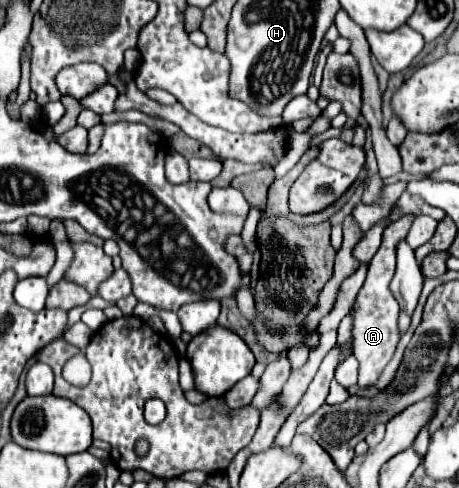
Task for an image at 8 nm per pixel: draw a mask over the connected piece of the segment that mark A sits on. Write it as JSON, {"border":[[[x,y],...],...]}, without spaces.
{"border":[[[403,215],[399,221],[391,223],[383,231],[383,243],[375,257],[369,263],[367,279],[363,287],[359,289],[359,295],[355,299],[355,323],[353,323],[353,355],[359,359],[359,387],[371,387],[379,381],[379,375],[391,361],[397,341],[399,341],[399,329],[397,329],[397,315],[399,315],[399,303],[395,301],[389,283],[395,275],[395,245],[403,241],[409,233],[411,221],[415,221],[415,215]]]}

